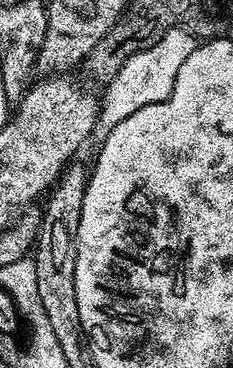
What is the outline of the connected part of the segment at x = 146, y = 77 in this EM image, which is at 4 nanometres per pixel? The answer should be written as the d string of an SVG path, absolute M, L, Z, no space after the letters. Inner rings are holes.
M174 28L157 42L153 42L149 50L141 50L141 54L133 54L133 58L129 58L129 62L125 62L125 66L117 70L117 78L113 78L102 89L94 139L102 142L111 133L113 126L117 126L117 122L125 122L125 118L141 110L141 106L153 106L157 102L165 102L165 98L171 96L181 65L189 58L189 54L193 54L196 43L196 37L191 33L183 28Z

